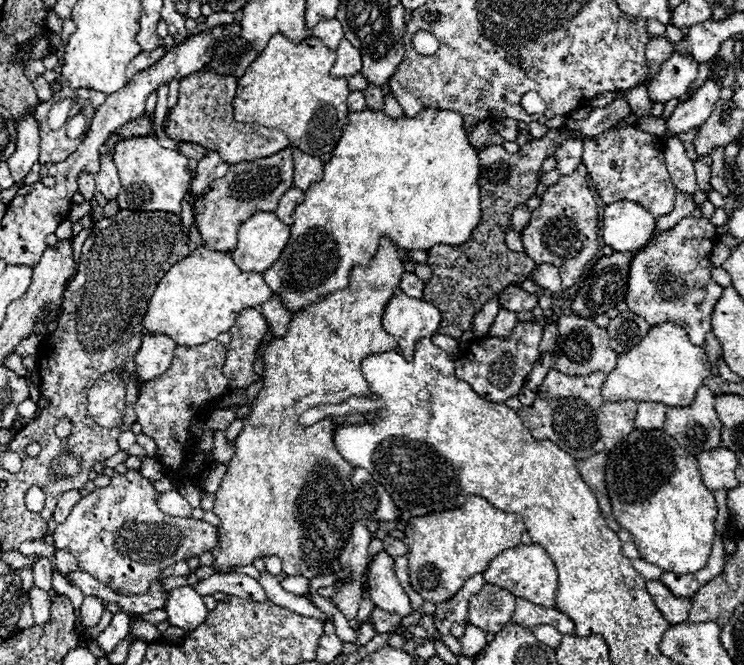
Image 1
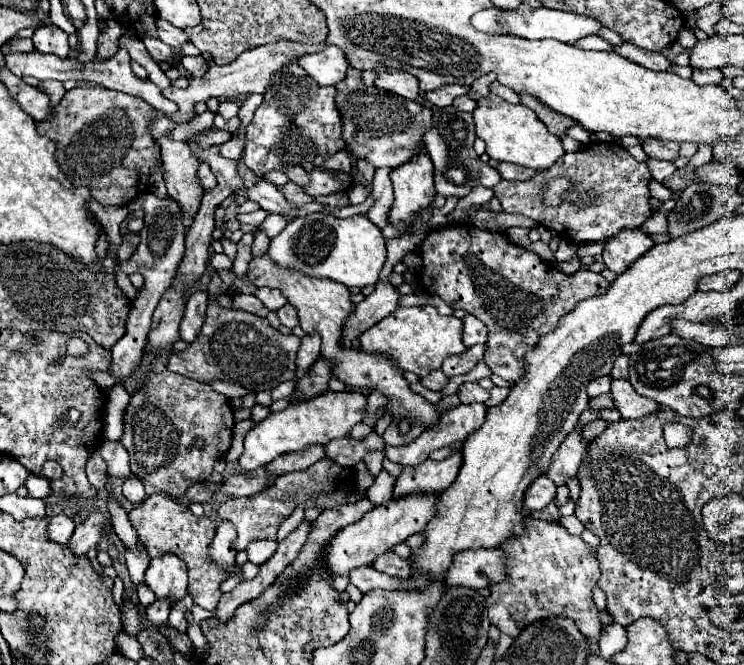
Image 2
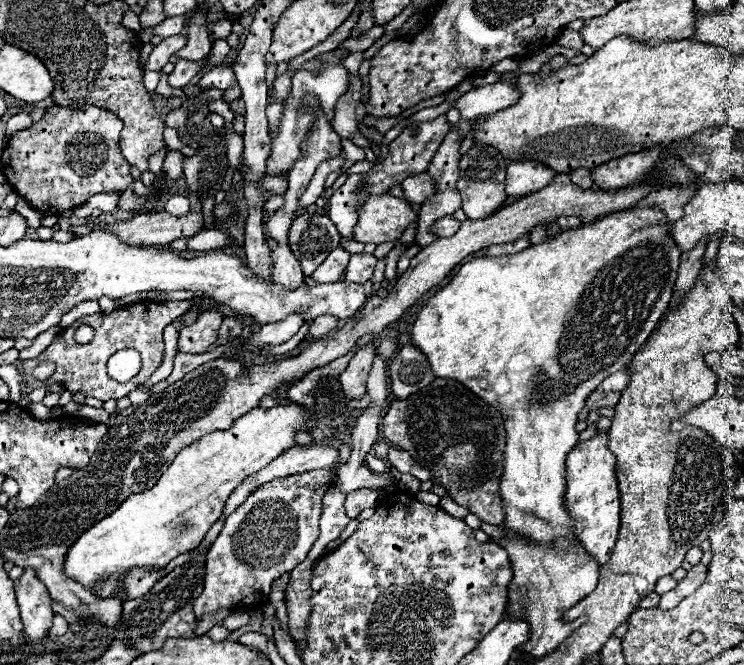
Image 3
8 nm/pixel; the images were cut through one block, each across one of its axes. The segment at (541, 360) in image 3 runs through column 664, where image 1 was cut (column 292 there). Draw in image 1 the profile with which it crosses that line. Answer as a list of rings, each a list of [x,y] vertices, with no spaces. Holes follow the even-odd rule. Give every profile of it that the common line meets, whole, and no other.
[[[424,108],[420,114],[416,116],[402,116],[402,118],[390,118],[386,116],[386,112],[382,110],[362,110],[362,112],[350,112],[348,114],[350,122],[344,128],[344,134],[340,138],[340,142],[336,144],[330,162],[324,164],[324,178],[318,184],[312,184],[306,190],[306,200],[302,202],[302,206],[296,208],[294,212],[294,222],[292,222],[292,230],[290,230],[290,240],[288,246],[284,248],[282,256],[278,258],[278,262],[266,270],[262,276],[266,280],[266,284],[272,288],[274,294],[280,294],[286,308],[290,312],[298,312],[302,308],[306,308],[312,302],[318,302],[318,298],[328,296],[330,292],[344,288],[348,284],[348,276],[350,270],[358,264],[368,264],[370,258],[376,254],[378,242],[382,236],[394,240],[394,244],[398,248],[408,248],[408,250],[424,250],[428,252],[434,244],[450,244],[450,246],[458,246],[462,242],[466,242],[470,238],[470,234],[474,232],[474,228],[480,224],[480,186],[478,186],[478,174],[480,174],[480,158],[478,158],[478,150],[468,142],[468,132],[464,130],[464,118],[454,112],[454,110],[434,110],[434,108]]]

